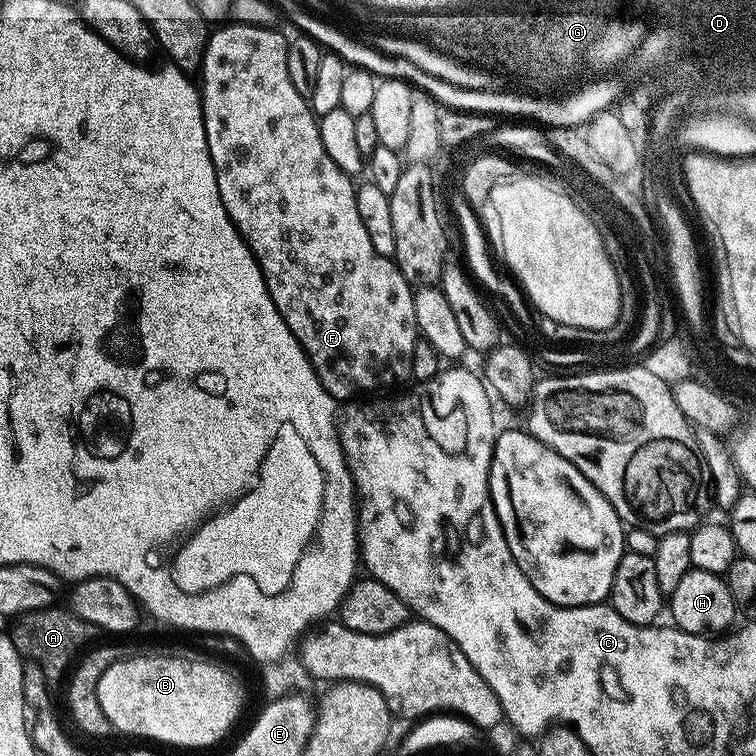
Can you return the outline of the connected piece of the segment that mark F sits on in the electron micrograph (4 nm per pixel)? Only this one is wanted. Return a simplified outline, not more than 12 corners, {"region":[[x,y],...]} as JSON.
{"region":[[275,26],[198,69],[218,194],[324,389],[412,375],[362,226]]}

